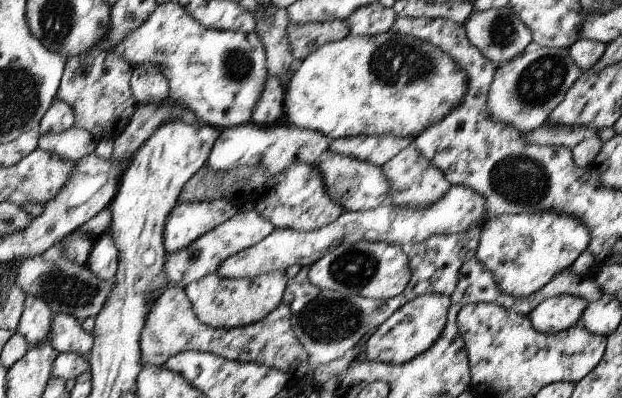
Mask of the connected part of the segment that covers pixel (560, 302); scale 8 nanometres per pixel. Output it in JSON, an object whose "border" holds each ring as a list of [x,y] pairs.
{"border":[[[575,295],[549,297],[540,302],[528,317],[536,331],[555,334],[580,324],[588,304]]]}

